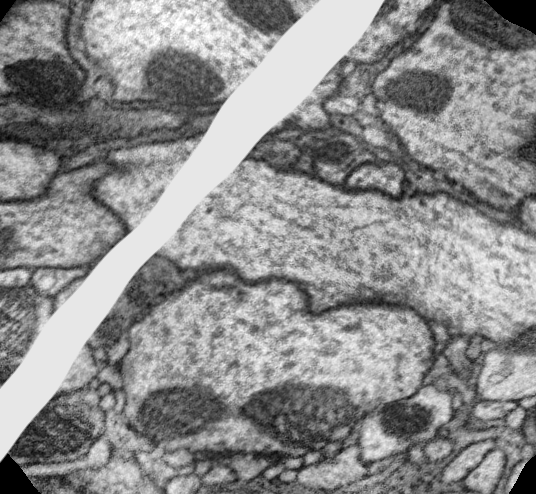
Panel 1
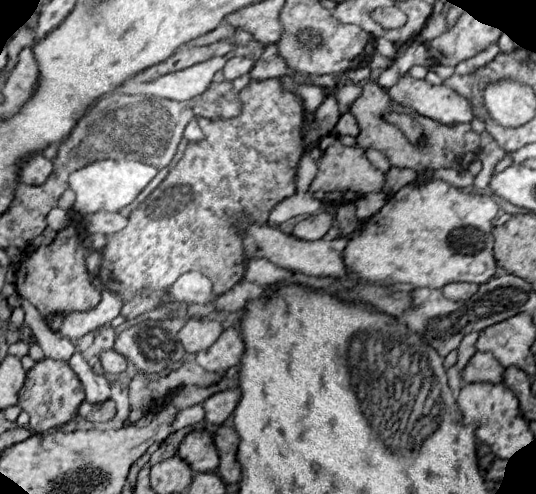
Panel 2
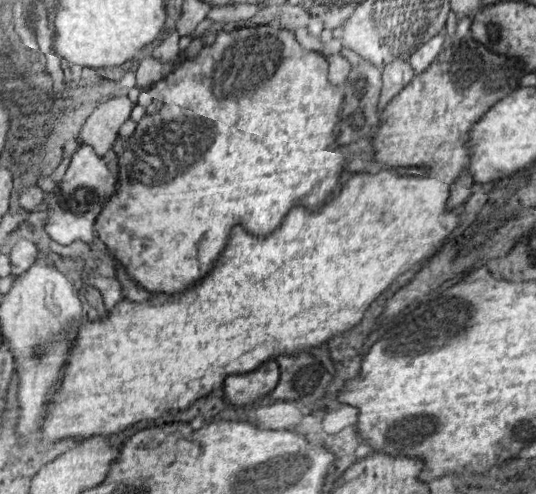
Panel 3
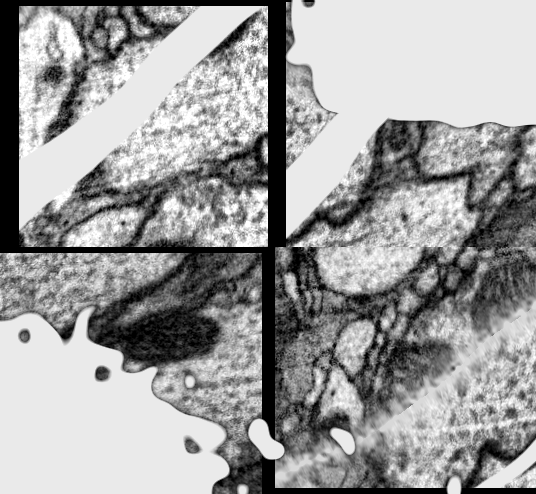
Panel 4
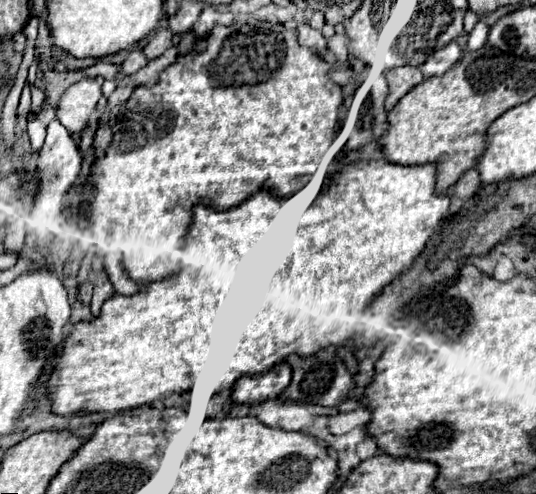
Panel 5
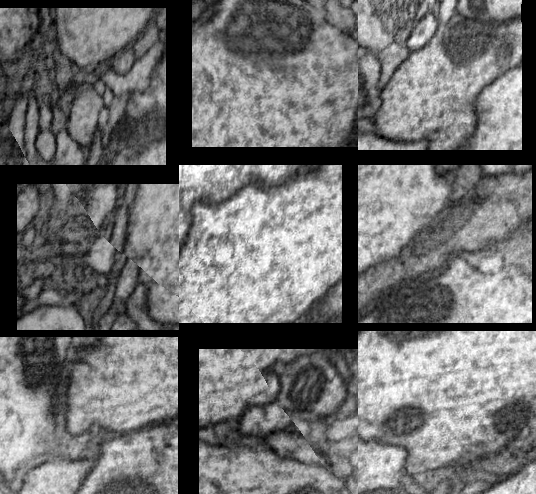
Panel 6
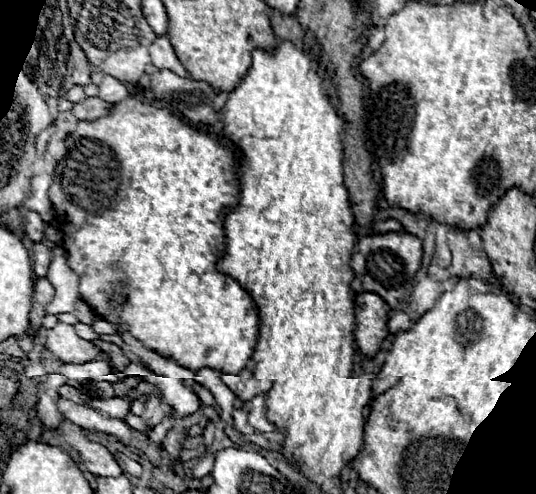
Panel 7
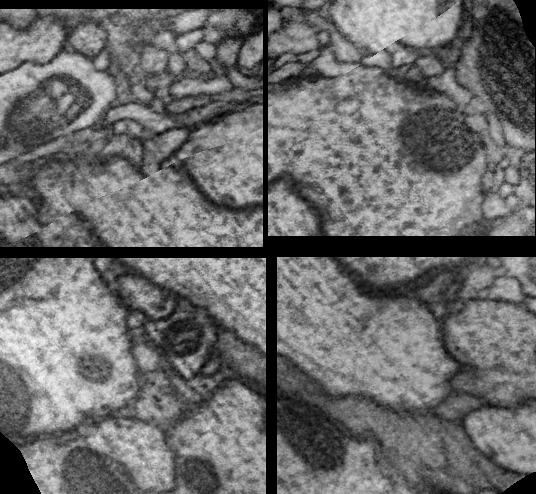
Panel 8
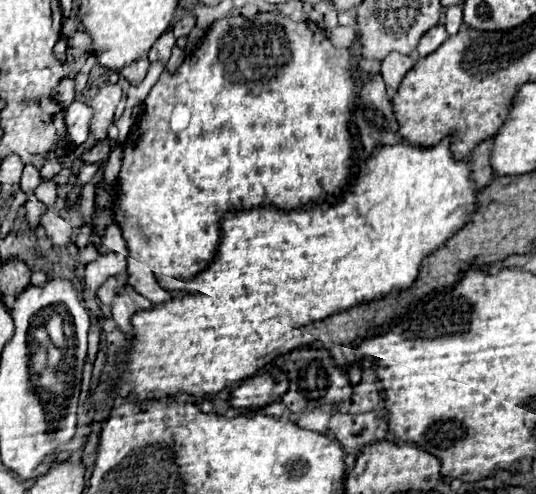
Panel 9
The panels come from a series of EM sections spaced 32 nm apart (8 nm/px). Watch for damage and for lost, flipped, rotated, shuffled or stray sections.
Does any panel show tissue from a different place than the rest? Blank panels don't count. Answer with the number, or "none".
2

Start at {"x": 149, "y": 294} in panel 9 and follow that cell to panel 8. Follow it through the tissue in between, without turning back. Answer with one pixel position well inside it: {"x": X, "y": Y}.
{"x": 160, "y": 149}

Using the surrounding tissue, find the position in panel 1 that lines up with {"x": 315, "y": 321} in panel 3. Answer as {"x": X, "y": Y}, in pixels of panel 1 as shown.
{"x": 283, "y": 188}

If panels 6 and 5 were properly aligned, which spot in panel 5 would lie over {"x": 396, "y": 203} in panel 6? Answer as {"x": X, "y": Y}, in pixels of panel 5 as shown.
{"x": 403, "y": 218}

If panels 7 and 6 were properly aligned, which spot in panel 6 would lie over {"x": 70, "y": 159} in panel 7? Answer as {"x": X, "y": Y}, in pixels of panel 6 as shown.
{"x": 280, "y": 6}

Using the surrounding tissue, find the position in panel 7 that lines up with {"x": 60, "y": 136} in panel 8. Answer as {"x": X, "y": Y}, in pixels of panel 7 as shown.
{"x": 286, "y": 475}

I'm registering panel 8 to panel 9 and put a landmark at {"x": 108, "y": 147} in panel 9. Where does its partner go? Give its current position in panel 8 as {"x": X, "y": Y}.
{"x": 257, "y": 90}

